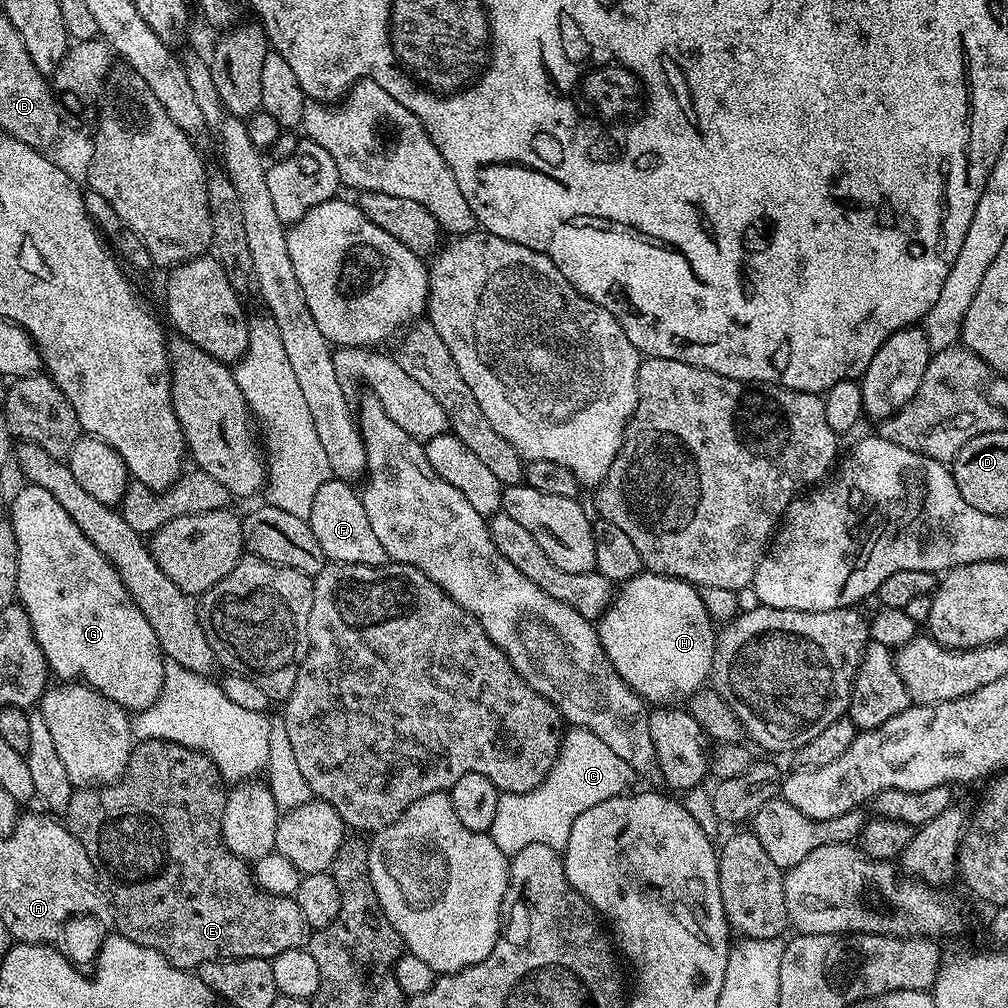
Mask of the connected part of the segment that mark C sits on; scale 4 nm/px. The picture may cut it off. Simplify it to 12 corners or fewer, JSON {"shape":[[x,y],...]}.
{"shape":[[569,727],[533,792],[505,792],[490,833],[511,858],[563,850],[590,806],[634,773],[602,738]]}

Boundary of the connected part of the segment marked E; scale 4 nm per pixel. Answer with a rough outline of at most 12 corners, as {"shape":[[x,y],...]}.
{"shape":[[146,740],[66,826],[174,968],[307,945],[222,838],[207,756]]}

